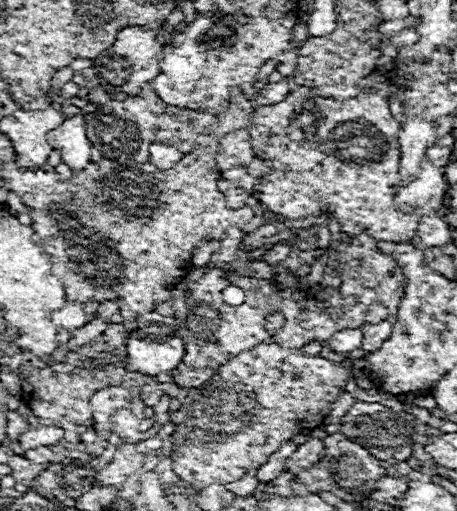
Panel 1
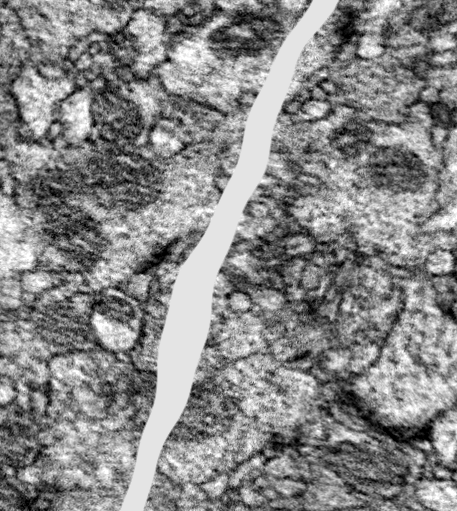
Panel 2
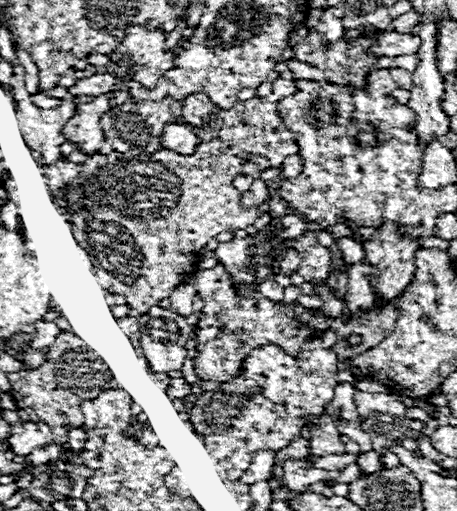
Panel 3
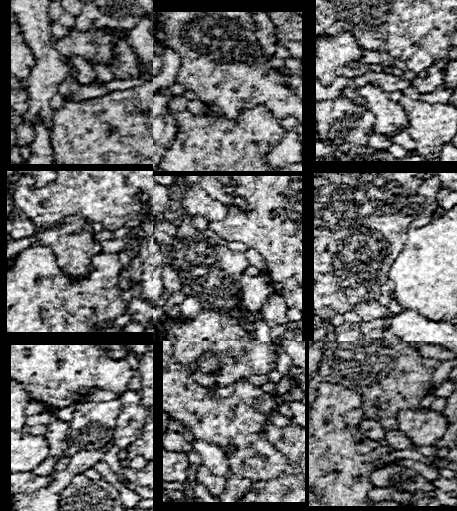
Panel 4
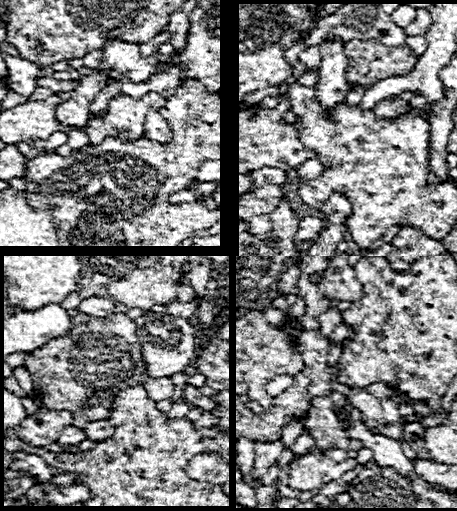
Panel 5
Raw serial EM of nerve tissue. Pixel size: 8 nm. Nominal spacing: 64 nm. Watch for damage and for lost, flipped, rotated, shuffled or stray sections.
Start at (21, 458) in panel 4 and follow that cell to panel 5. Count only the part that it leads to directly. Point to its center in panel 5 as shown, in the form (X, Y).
(449, 445)

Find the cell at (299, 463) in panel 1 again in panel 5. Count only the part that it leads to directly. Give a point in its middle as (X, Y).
(323, 423)

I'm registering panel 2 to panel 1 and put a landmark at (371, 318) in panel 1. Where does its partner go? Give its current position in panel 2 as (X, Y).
(361, 339)

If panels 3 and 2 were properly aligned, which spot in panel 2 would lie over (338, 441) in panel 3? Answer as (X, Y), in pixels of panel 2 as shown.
(298, 467)

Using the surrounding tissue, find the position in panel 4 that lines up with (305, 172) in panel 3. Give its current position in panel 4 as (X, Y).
(157, 182)

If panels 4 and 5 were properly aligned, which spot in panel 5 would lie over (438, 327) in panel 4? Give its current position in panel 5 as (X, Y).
(31, 320)

